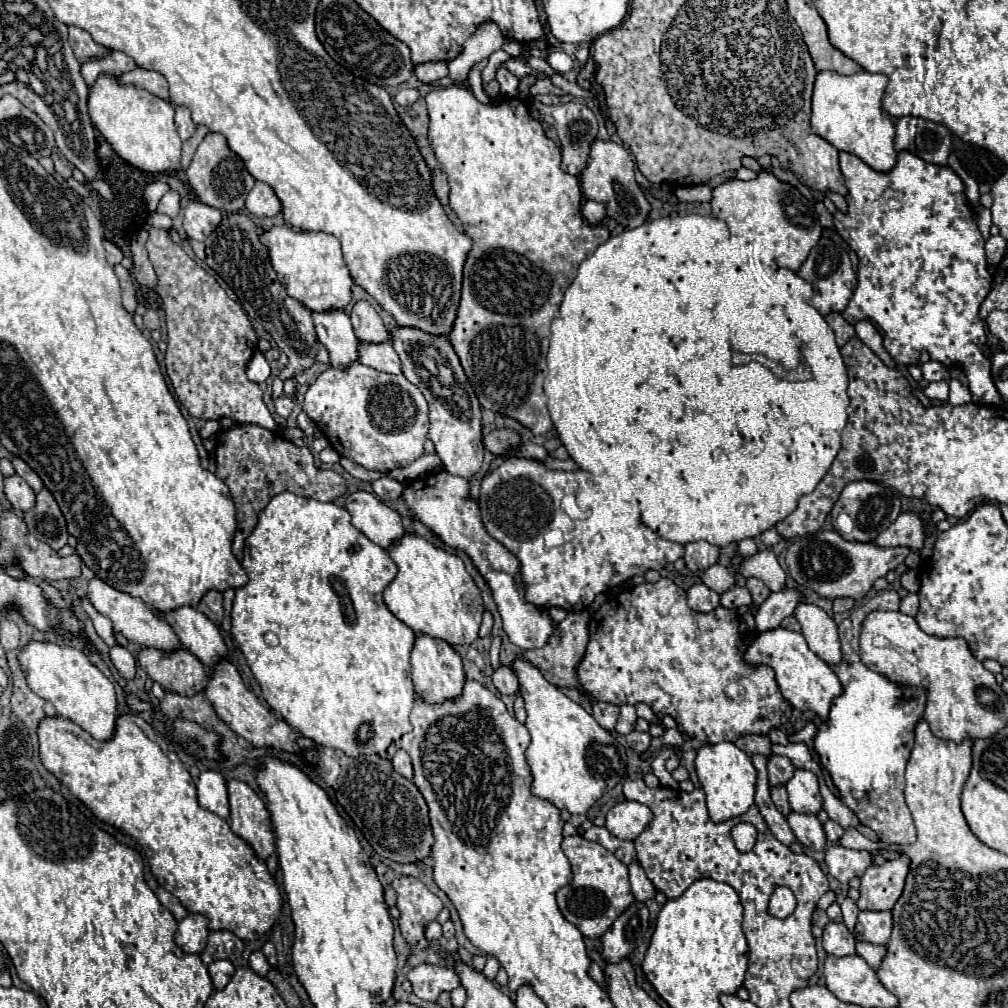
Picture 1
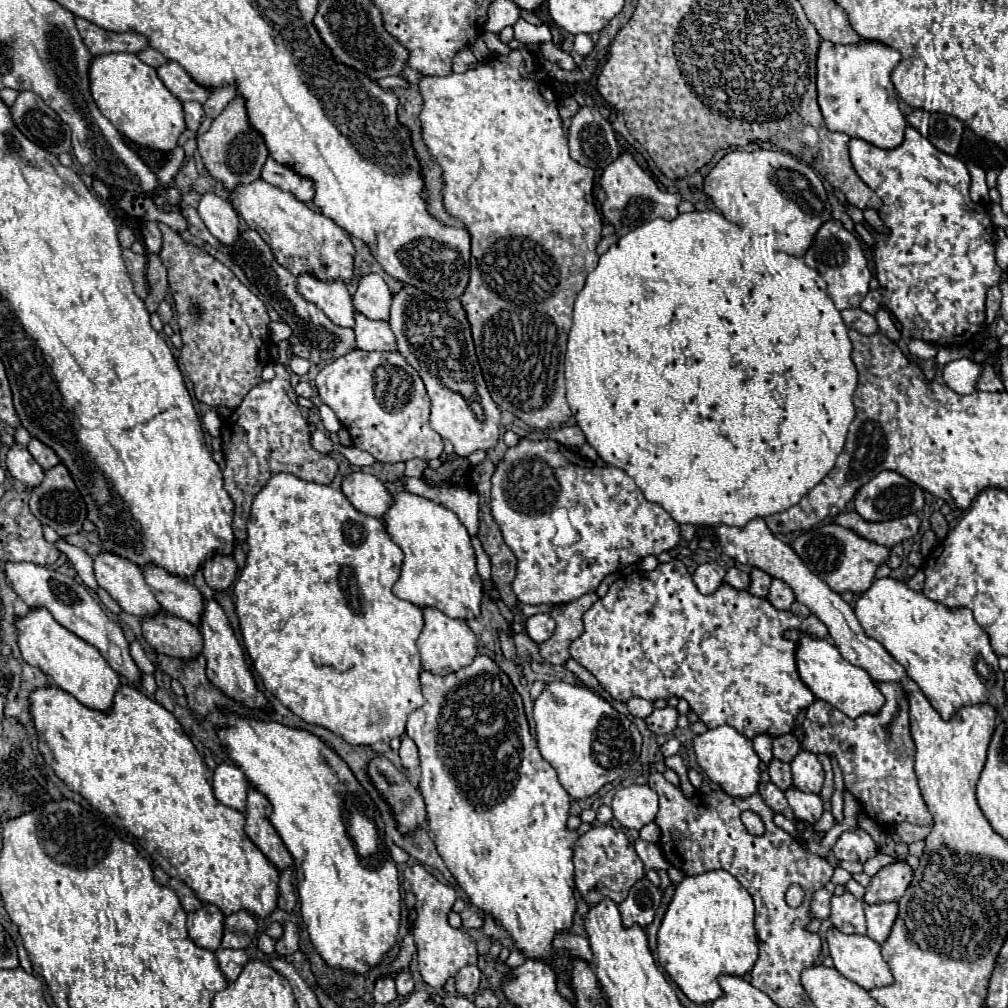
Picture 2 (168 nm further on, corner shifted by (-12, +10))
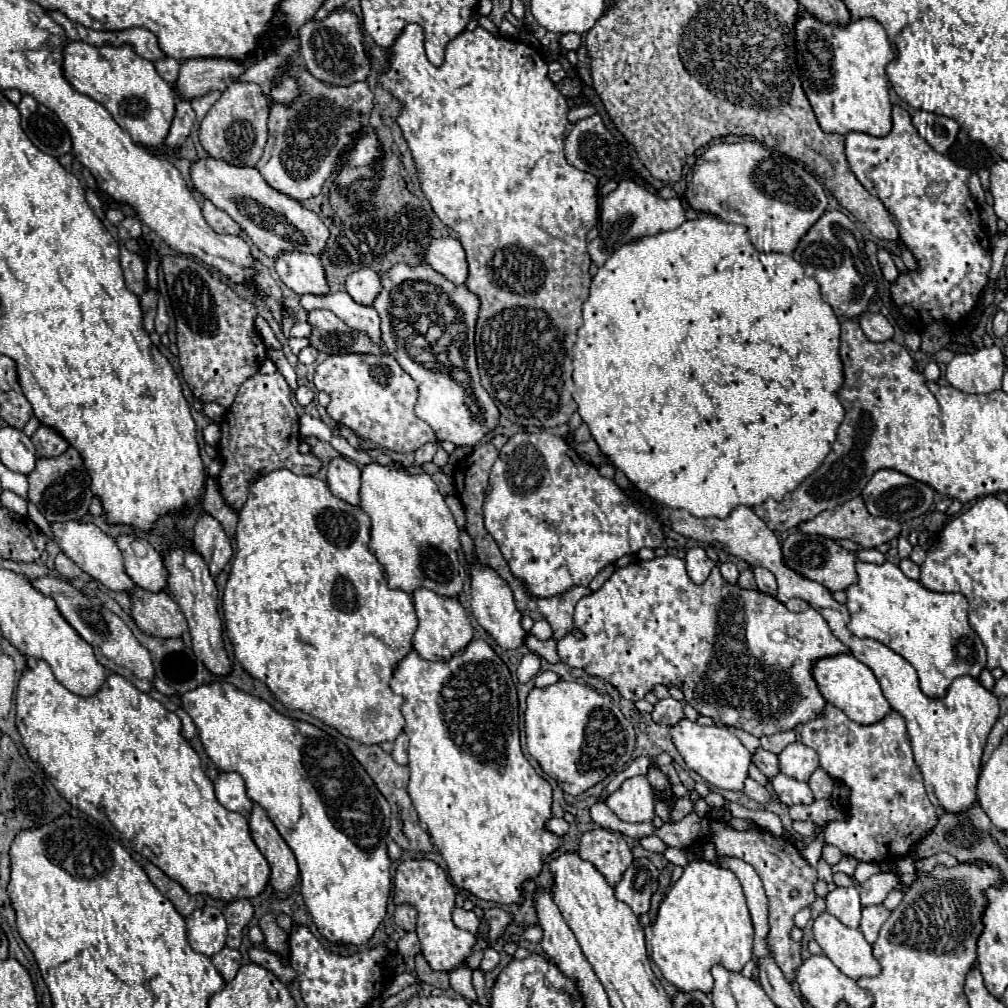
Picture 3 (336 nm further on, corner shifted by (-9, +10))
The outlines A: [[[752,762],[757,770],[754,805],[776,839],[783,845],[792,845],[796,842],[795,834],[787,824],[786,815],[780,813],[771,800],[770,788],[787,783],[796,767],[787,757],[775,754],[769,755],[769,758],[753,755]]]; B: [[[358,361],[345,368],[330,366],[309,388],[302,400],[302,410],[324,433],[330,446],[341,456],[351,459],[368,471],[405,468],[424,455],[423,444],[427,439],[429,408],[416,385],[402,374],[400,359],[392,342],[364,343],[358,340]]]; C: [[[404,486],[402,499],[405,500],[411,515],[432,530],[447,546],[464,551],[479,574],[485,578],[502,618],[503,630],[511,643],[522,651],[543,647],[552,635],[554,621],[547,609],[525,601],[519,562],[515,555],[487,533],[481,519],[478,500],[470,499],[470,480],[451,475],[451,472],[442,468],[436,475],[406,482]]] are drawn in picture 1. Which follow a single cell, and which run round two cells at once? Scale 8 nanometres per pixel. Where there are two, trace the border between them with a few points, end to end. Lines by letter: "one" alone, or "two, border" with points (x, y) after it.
A: two, border (768, 758), (766, 760), (766, 771), (770, 787)
B: two, border (358, 359), (366, 366), (372, 366), (384, 372), (401, 374)
C: one

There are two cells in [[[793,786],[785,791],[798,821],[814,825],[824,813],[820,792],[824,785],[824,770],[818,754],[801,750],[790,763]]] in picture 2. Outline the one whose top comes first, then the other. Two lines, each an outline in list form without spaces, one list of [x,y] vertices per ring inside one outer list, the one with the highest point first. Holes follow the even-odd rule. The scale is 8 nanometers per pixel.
[[[801,750],[790,763],[793,786],[804,793],[820,794],[824,785],[824,770],[818,754]]]
[[[794,786],[784,793],[798,821],[814,825],[821,819],[824,813],[824,802],[821,800],[820,794],[804,793]]]

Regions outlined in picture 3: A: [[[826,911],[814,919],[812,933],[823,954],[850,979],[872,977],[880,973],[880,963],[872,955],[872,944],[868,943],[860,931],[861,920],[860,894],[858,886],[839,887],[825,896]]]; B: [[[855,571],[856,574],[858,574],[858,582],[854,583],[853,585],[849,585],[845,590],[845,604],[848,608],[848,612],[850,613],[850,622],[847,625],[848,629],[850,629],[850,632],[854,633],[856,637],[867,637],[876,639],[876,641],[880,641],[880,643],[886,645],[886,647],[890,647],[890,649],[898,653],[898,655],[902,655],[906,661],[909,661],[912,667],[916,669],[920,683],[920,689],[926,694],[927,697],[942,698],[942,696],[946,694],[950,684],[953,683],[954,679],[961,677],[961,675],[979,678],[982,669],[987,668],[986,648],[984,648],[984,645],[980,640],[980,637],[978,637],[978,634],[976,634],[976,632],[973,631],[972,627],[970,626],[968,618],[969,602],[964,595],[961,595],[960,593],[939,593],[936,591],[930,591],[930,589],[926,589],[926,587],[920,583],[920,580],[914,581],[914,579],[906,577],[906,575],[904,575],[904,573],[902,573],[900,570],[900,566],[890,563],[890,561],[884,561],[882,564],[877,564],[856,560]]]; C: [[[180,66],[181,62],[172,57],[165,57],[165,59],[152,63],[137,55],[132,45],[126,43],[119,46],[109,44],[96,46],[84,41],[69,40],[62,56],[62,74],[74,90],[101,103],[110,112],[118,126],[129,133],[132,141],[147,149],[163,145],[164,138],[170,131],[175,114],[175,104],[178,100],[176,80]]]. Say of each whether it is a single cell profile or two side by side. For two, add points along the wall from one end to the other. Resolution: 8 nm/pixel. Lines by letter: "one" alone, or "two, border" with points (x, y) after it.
A: two, border (826, 911), (833, 914), (847, 926), (858, 928)
B: one
C: two, border (154, 63), (155, 71), (175, 93)

